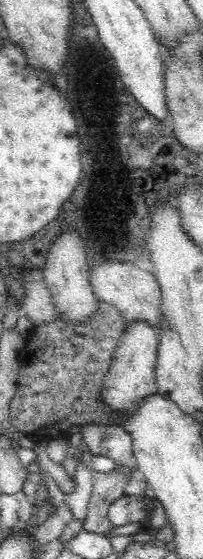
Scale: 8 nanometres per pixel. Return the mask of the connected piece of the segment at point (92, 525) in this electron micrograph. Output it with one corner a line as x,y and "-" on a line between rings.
124,466
125,470
116,469
113,472
96,472
91,469
93,490
87,508
87,516
83,529
100,534
110,539
114,536
115,525
108,517
110,505
124,494
124,486
130,478
130,466

